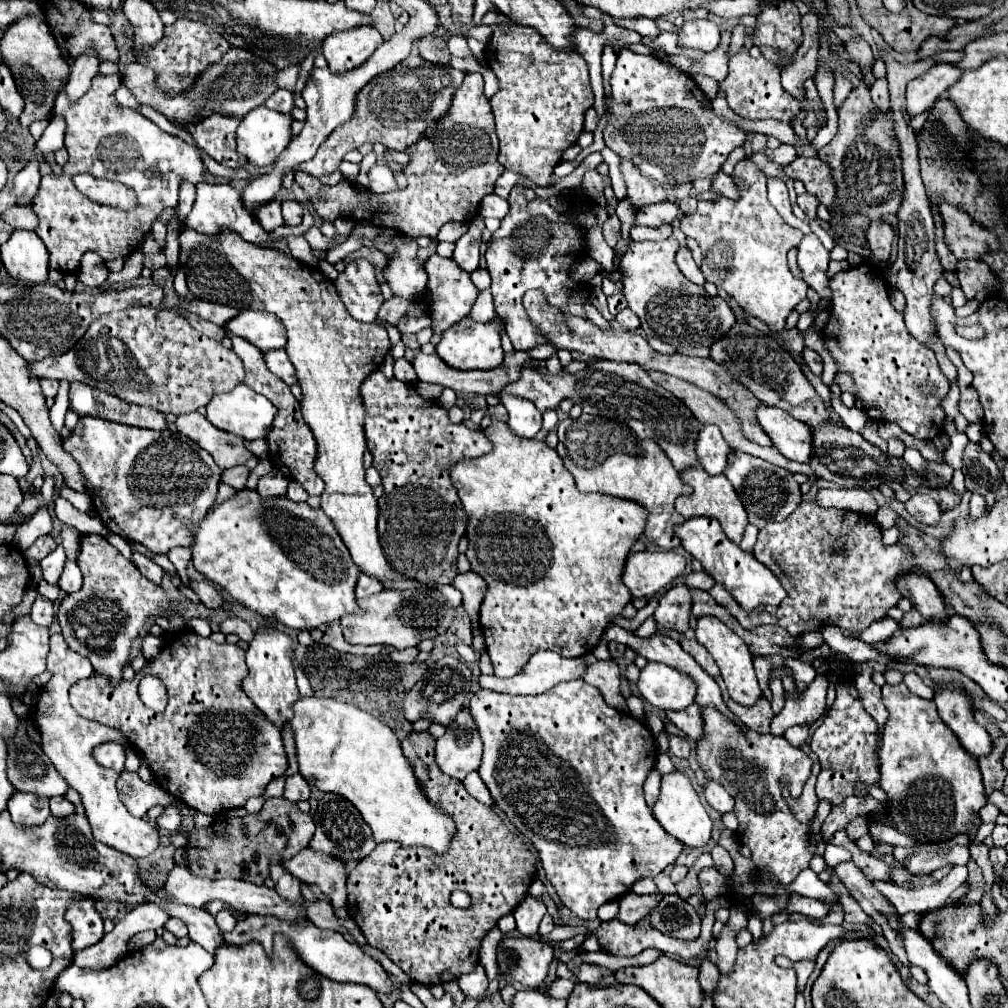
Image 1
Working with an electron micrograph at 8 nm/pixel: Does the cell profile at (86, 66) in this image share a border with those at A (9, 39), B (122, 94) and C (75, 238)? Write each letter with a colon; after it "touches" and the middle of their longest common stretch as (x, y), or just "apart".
A: touches (68, 75)
B: apart
C: touches (83, 94)

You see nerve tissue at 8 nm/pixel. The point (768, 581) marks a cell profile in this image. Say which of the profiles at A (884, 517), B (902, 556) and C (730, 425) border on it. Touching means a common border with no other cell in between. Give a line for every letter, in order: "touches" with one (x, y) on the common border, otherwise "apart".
A: apart
B: touches (757, 610)
C: apart

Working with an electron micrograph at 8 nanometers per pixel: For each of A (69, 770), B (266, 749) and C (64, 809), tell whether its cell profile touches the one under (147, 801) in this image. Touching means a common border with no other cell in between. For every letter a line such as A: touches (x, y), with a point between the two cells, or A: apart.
A: touches (122, 801)
B: touches (163, 789)
C: apart

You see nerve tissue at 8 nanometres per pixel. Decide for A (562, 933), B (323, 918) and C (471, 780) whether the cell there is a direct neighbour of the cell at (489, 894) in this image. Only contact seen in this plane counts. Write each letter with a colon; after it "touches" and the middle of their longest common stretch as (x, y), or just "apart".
A: apart
B: touches (359, 929)
C: touches (473, 796)

